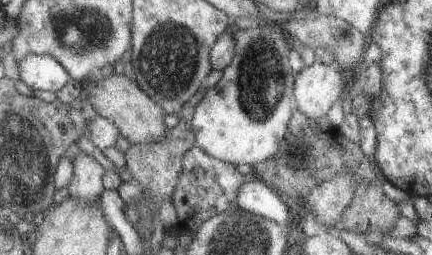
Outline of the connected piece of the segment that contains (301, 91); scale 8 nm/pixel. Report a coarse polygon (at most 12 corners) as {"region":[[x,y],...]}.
{"region":[[315,62],[294,79],[295,109],[313,121],[344,91],[334,65]]}

